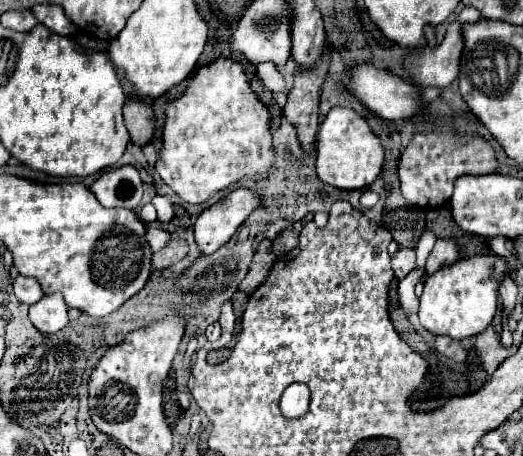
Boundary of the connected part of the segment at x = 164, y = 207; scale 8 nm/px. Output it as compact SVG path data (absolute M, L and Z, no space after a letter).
M155 196L151 202L153 202L153 206L157 208L157 218L159 218L161 222L169 222L169 220L175 216L173 202L167 200L165 196Z

